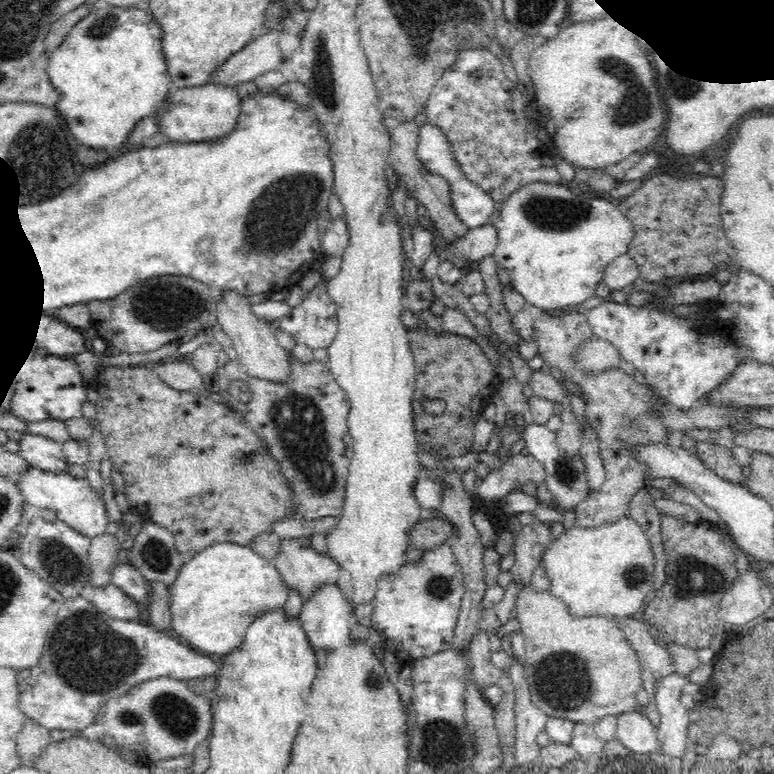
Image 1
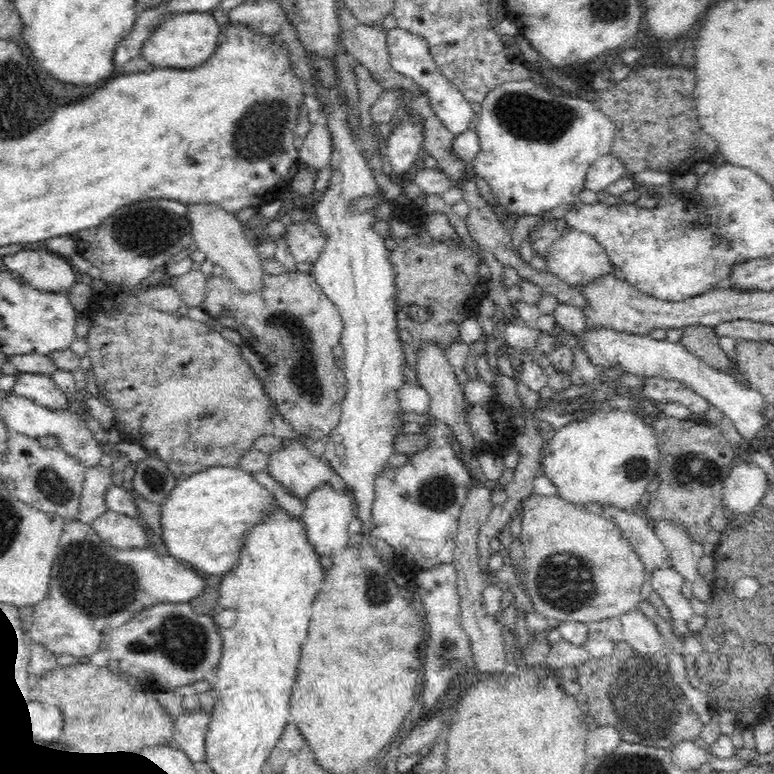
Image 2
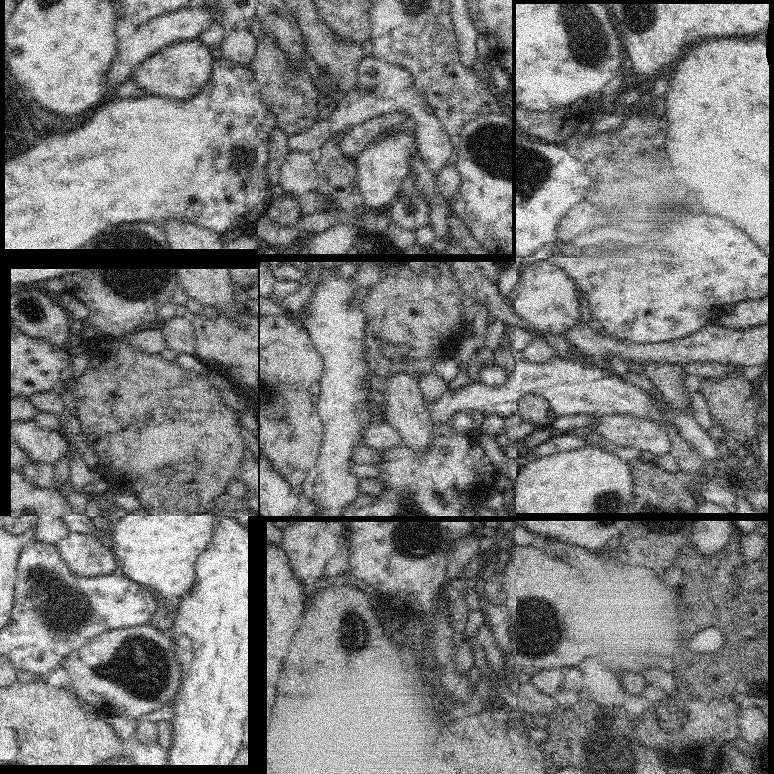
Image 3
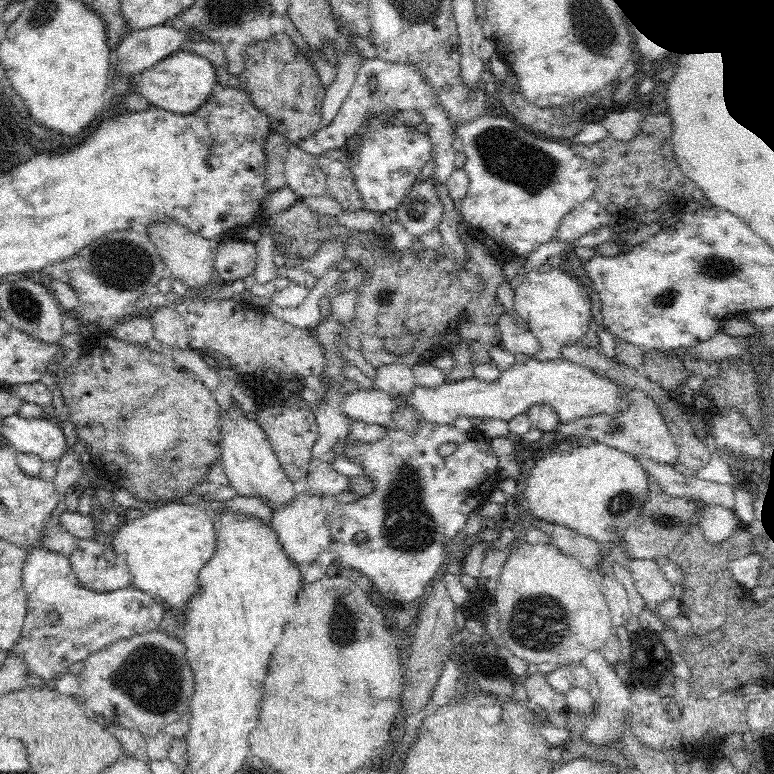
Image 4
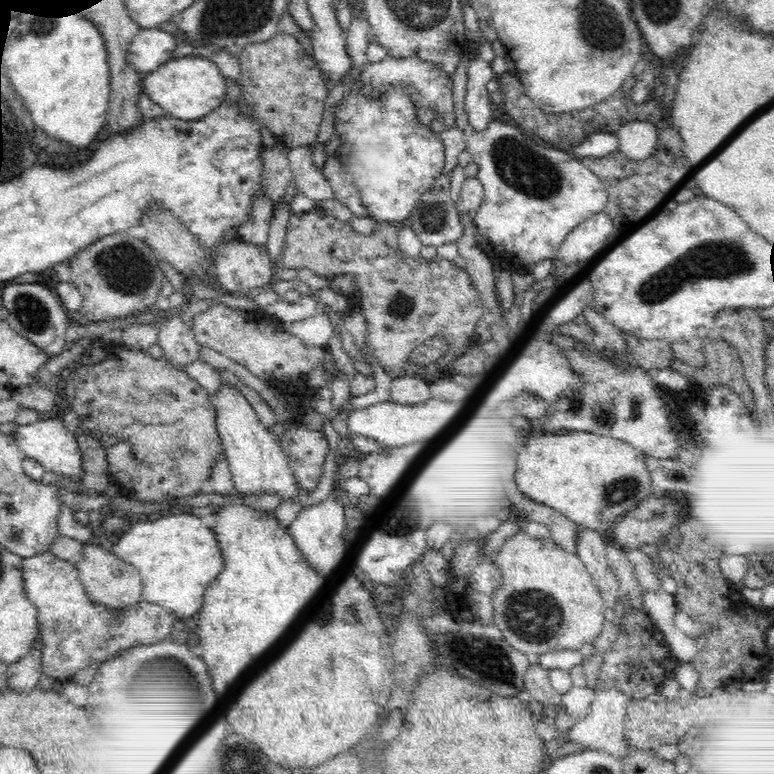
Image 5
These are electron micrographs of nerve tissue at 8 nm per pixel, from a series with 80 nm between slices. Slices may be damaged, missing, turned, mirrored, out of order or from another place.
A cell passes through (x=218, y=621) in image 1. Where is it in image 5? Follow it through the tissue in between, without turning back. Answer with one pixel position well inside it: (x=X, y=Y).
(x=176, y=557)

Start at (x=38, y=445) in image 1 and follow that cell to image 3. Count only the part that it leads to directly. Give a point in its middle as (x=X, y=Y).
(x=43, y=446)

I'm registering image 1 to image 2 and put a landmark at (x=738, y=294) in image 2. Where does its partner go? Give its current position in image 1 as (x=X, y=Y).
(x=750, y=403)

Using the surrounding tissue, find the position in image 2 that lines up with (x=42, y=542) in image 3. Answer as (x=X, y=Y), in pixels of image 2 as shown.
(x=80, y=520)

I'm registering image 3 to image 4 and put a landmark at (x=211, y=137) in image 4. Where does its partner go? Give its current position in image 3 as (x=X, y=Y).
(x=215, y=128)

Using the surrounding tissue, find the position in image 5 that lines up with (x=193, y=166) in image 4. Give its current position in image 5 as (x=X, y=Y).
(x=197, y=170)

